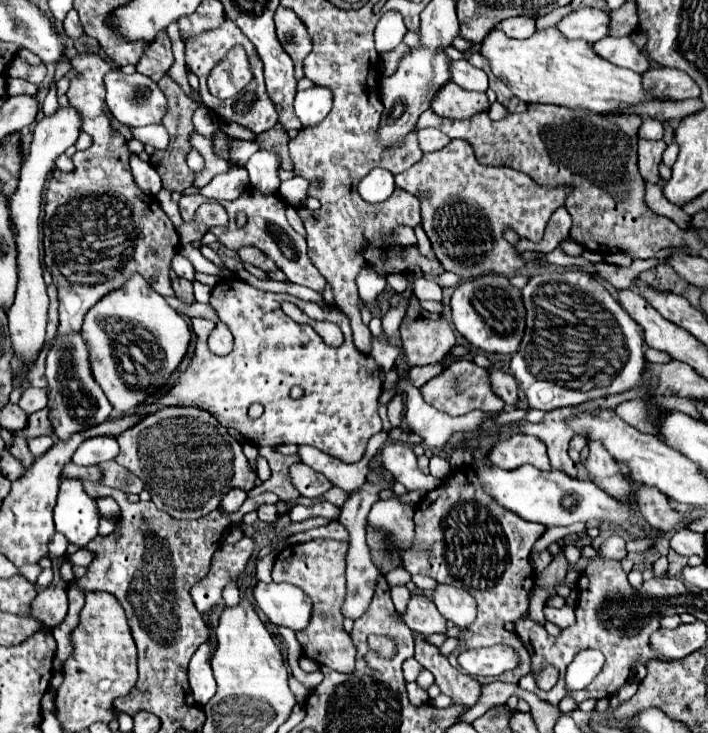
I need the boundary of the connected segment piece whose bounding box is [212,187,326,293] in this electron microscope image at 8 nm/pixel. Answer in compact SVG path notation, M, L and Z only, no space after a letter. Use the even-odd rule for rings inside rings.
M252 187L240 199L236 199L236 201L222 201L220 205L228 211L228 225L212 229L212 233L218 235L218 243L222 243L224 247L228 247L232 251L238 251L240 247L246 247L246 245L254 245L260 251L264 251L278 265L278 269L284 271L284 275L292 283L306 285L306 287L322 293L322 289L326 285L326 279L320 275L320 271L308 259L306 239L302 235L298 235L290 227L290 223L286 221L286 215L284 215L286 203L284 203L282 197L278 197L278 195L260 195L260 191L256 191ZM238 211L244 211L248 215L248 223L242 229L236 227L236 213Z

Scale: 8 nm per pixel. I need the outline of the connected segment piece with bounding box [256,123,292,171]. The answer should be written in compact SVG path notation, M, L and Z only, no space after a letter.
M276 123L276 127L260 133L256 141L260 143L262 151L276 151L282 157L282 167L284 169L288 169L288 171L292 169L292 159L288 155L288 141L290 141L290 137L284 131L282 123Z

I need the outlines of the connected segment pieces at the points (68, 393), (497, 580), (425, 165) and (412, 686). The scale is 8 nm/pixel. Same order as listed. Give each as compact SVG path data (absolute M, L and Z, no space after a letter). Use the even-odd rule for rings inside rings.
M80 333L58 339L56 345L50 349L46 359L46 379L48 379L50 421L54 425L54 435L58 439L66 441L74 433L82 433L90 427L96 427L110 417L112 405L108 403L104 391L98 387L98 383L90 373L88 351Z
M466 465L466 469L456 467L444 483L430 491L424 503L420 503L420 509L416 509L414 523L416 543L404 557L402 567L410 573L422 573L438 583L468 591L476 599L478 615L474 623L462 629L458 639L468 647L492 647L498 643L516 647L522 655L520 671L502 673L498 679L518 683L522 675L532 671L532 659L522 641L514 633L502 629L502 619L520 619L528 609L530 579L534 575L528 557L534 543L546 533L546 527L524 521L516 513L504 511L504 507L496 507L492 497L480 491L480 479L472 465ZM424 549L430 553L424 555Z
M454 139L444 149L424 153L424 157L394 177L396 187L420 199L421 223L428 235L434 255L444 271L456 273L460 279L474 279L486 273L512 277L526 263L512 243L504 239L504 231L512 229L522 239L536 241L544 235L550 215L564 205L570 185L540 187L532 177L510 167L482 165L474 157L468 141Z
M408 682L406 684L408 699L415 706L429 703L430 699L427 691L420 688L416 682Z

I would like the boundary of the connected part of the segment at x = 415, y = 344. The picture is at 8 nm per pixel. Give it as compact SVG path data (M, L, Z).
M412 299L406 317L400 323L400 337L408 363L412 367L422 367L440 361L454 341L454 331L442 315L428 313Z

